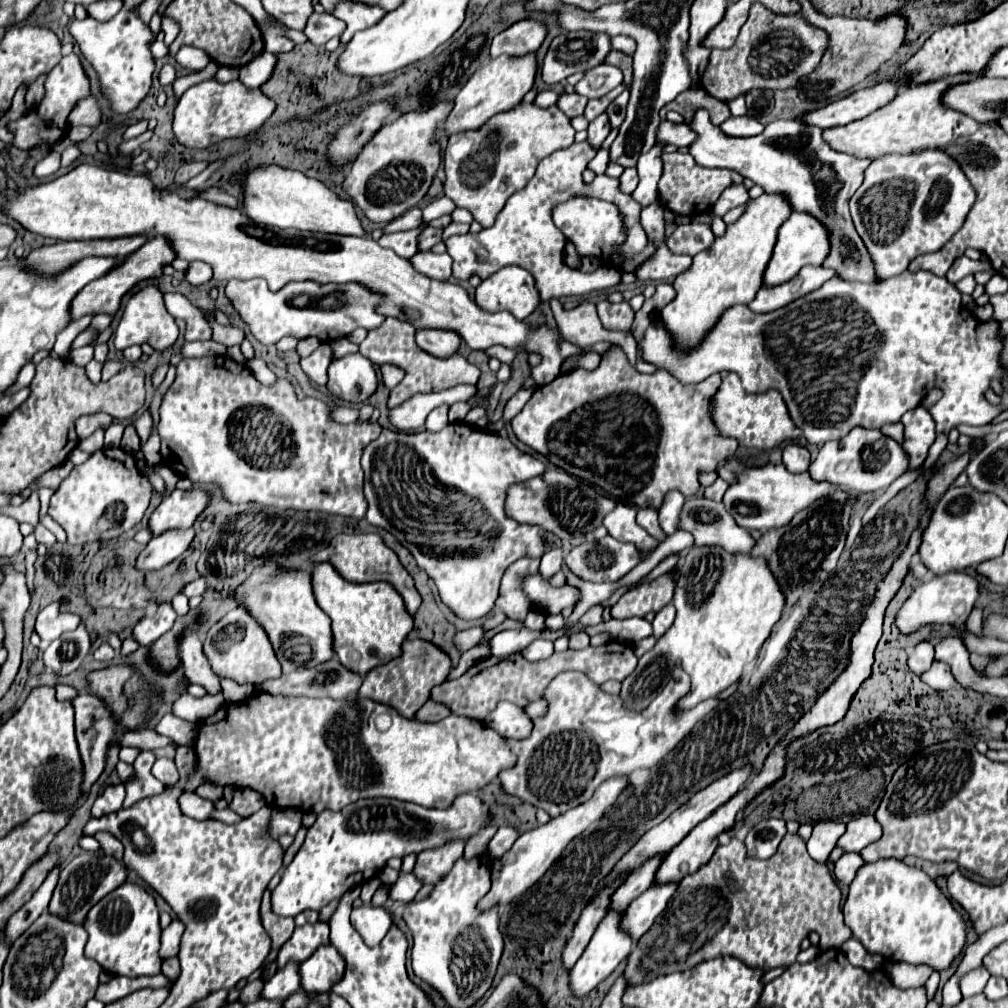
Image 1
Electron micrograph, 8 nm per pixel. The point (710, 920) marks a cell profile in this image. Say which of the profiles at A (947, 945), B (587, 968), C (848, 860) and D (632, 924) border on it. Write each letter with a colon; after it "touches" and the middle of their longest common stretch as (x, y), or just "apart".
A: touches (845, 922)
B: touches (630, 951)
C: touches (834, 877)
D: touches (660, 915)

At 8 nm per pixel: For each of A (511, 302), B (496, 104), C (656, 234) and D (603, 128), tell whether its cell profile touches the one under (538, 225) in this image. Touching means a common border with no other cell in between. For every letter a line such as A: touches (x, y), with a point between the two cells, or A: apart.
A: touches (522, 268)
B: apart
C: touches (642, 225)
D: touches (592, 145)

